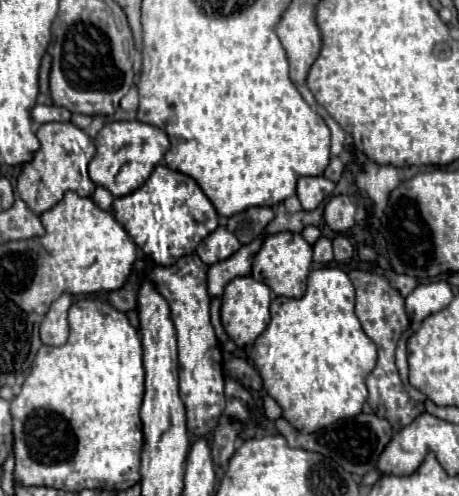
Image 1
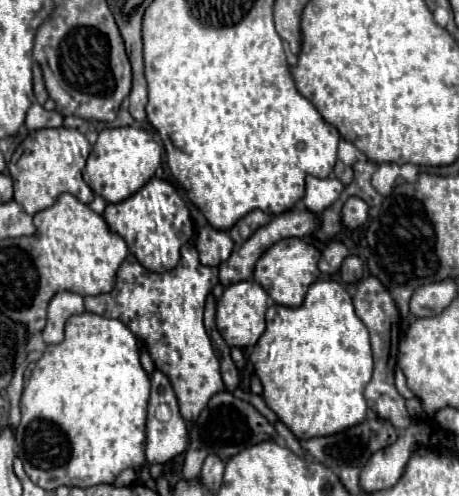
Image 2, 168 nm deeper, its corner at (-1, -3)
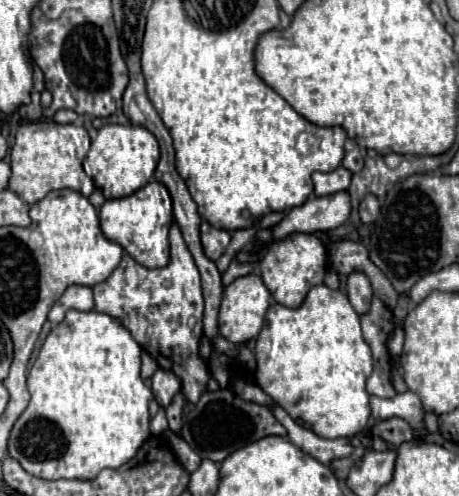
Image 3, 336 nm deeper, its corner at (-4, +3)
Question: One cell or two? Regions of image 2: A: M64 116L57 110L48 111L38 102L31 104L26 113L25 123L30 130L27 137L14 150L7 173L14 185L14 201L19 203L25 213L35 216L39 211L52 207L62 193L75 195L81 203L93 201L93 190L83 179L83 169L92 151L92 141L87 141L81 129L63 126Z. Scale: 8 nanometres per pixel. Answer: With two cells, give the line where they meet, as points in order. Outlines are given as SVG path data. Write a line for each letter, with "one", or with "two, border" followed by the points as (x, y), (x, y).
A: two, border (62, 126), (32, 129), (30, 131)

